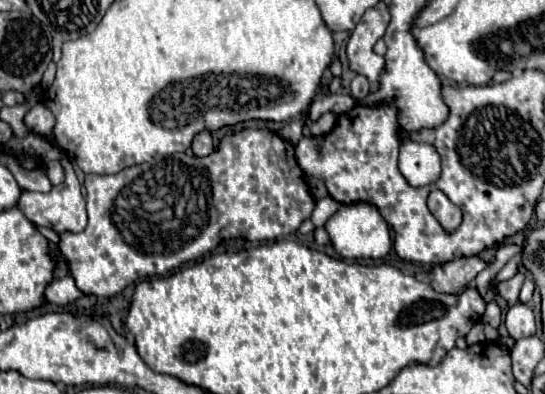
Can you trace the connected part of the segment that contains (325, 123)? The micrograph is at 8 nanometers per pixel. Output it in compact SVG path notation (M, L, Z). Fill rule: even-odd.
M327 112L317 122L305 122L305 128L311 128L311 134L319 136L319 134L329 132L329 128L333 128L333 124L335 124L335 114Z

